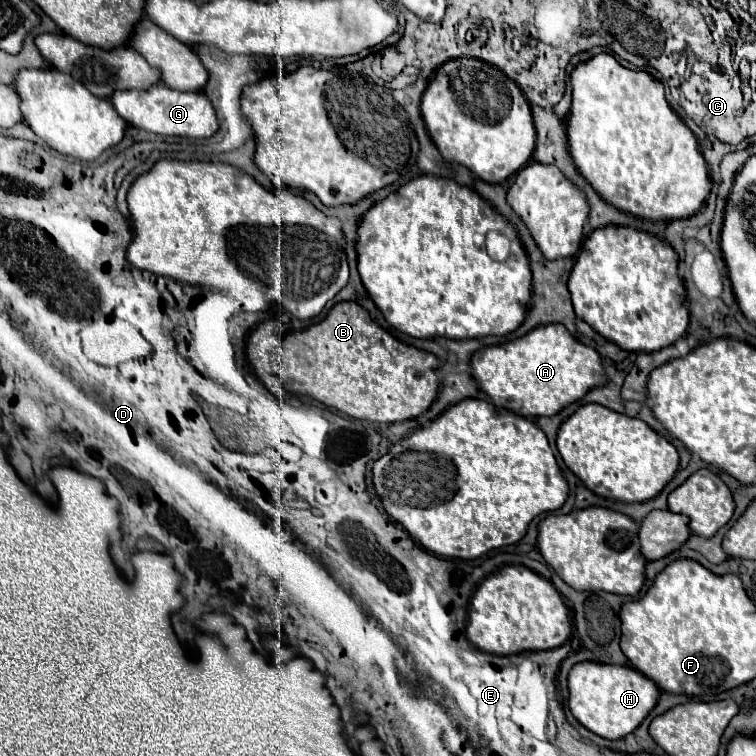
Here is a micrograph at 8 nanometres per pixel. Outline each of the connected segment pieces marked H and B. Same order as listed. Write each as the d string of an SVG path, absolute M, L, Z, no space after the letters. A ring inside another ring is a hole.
M579 662L569 672L569 710L593 734L619 740L631 734L645 716L655 708L659 700L659 688L653 680L629 666L601 664L601 662Z
M341 302L319 324L285 334L277 352L277 376L289 390L311 396L325 406L333 406L361 420L383 424L411 420L423 414L439 392L437 356L405 344L401 352L399 342L389 338L389 334L371 320L369 312L355 302ZM327 362L331 368L329 376L325 372Z

